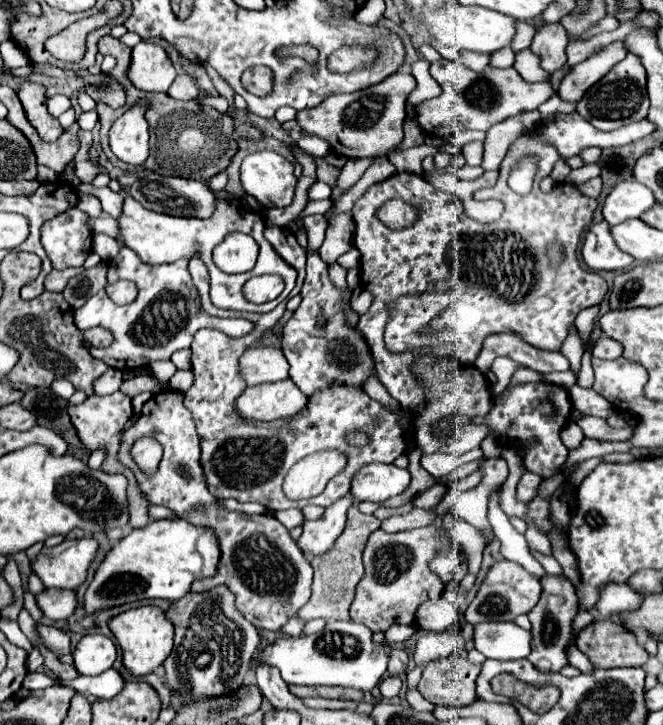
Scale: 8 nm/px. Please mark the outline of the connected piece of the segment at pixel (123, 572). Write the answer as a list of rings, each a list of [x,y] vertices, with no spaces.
[[[153,520],[143,528],[133,528],[119,544],[115,544],[95,572],[85,594],[87,614],[125,602],[145,598],[183,598],[191,584],[199,578],[211,578],[221,558],[219,540],[213,528],[195,526],[187,520]]]

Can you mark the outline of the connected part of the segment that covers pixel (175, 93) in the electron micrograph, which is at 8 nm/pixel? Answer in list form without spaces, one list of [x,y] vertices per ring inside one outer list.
[[[183,74],[183,76],[177,76],[173,80],[173,84],[169,86],[169,94],[177,100],[193,100],[197,94],[199,94],[199,86],[197,86],[197,80],[191,76],[191,74]]]

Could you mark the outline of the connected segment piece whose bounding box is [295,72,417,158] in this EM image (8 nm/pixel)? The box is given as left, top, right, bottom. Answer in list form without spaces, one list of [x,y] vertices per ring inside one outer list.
[[[395,72],[387,80],[359,92],[333,94],[315,108],[299,110],[295,120],[303,132],[329,142],[331,150],[347,158],[371,158],[393,150],[403,138],[405,102],[415,90],[415,78],[409,72]]]

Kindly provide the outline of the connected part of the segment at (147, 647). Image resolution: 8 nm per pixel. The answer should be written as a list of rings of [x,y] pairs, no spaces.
[[[145,604],[139,608],[131,608],[127,612],[121,612],[109,620],[109,628],[115,634],[121,650],[123,650],[123,664],[135,676],[143,676],[143,674],[153,672],[171,654],[173,624],[169,622],[169,618],[165,616],[165,612],[159,606]]]

